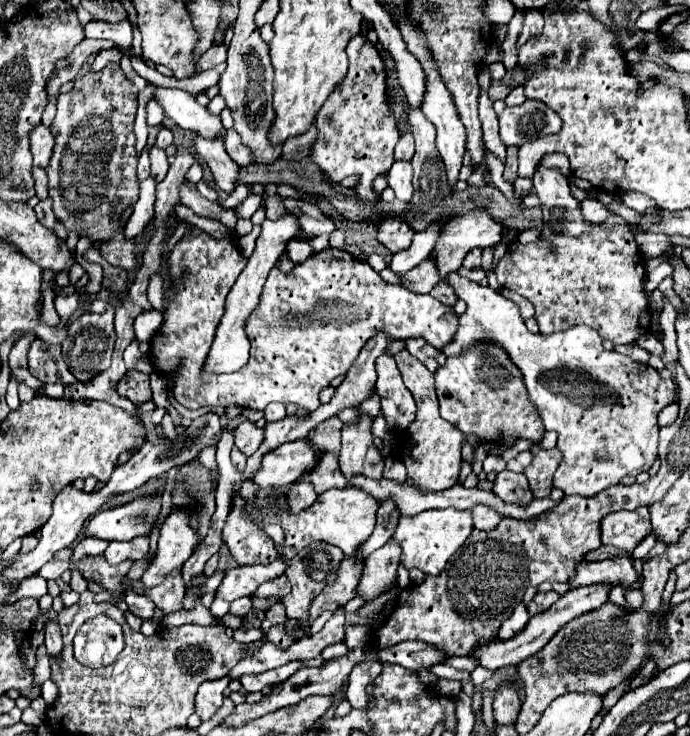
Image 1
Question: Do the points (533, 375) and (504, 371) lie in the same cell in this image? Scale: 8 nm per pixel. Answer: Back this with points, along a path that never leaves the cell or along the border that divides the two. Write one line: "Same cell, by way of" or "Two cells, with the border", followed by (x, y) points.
Two cells, with the border (507, 352), (515, 367), (518, 367), (522, 373), (527, 394)

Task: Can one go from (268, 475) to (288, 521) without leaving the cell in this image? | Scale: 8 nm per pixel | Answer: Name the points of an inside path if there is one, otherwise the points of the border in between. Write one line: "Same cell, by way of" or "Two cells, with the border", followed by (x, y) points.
Two cells, with the border (255, 485), (258, 485), (262, 490), (268, 489), (269, 487), (286, 488)

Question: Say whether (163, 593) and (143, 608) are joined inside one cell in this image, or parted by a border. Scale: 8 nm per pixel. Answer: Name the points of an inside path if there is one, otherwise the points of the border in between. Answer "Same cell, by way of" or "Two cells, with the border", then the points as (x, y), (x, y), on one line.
Two cells, with the border (127, 591), (134, 591), (137, 592), (139, 595), (146, 596), (146, 598), (149, 598), (154, 603), (155, 608)

